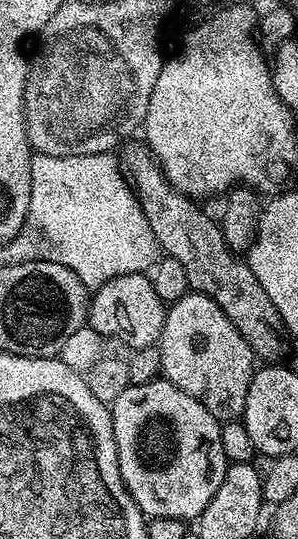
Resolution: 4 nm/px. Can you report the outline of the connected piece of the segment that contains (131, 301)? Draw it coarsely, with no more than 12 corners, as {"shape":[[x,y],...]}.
{"shape":[[146,274],[94,289],[89,328],[130,348],[158,341],[165,302]]}

